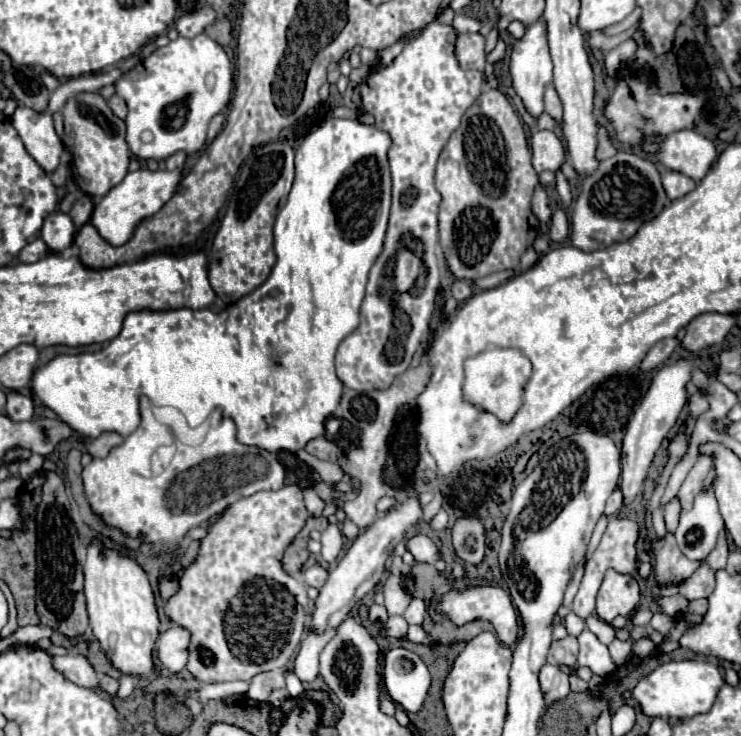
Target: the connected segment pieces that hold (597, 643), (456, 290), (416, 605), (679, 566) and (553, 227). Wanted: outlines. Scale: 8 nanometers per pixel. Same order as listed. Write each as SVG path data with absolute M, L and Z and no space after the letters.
M584 629L578 635L578 643L580 643L580 655L578 655L578 665L586 665L594 671L594 675L606 677L610 675L616 665L610 659L608 647L588 629Z
M458 279L458 281L452 285L452 295L454 295L458 301L466 301L466 299L472 295L472 283L470 283L470 281L464 281L464 279Z
M414 597L414 599L410 601L406 613L404 613L404 619L406 619L410 625L412 625L412 623L420 625L422 619L424 619L424 613L426 613L426 605L424 605L424 601L418 599L418 597Z
M666 535L666 541L656 543L656 565L654 565L654 575L660 585L664 583L680 583L688 575L692 575L698 569L698 561L690 561L680 553L674 535Z
M562 209L554 211L552 223L550 223L550 239L556 243L562 243L568 237L568 217Z

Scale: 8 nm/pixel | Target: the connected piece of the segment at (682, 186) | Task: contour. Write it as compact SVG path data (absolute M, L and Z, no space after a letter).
M666 171L666 173L662 175L662 185L664 185L664 189L666 189L668 199L674 201L674 199L690 193L690 191L696 187L696 181L690 179L690 177L686 177L686 175L682 175L682 173Z

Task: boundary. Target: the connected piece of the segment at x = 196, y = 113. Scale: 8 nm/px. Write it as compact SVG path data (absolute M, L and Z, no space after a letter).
M206 33L196 35L194 39L178 37L166 47L156 49L150 57L142 59L132 71L122 75L116 81L116 93L128 105L126 117L126 143L130 151L140 159L166 159L176 151L196 153L206 145L206 129L214 115L226 111L230 103L230 93L234 85L234 71L226 51L212 41Z

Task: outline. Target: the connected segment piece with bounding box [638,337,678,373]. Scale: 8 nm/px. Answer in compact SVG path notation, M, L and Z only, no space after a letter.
M664 339L664 341L660 341L660 343L656 343L648 353L646 353L646 357L642 359L642 363L638 365L640 367L640 371L654 371L656 369L656 365L662 365L670 355L672 355L672 351L676 349L676 345L678 345L678 339Z

